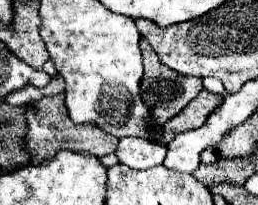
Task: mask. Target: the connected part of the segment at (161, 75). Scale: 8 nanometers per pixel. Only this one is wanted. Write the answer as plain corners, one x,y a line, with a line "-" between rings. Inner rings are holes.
141,39
141,53
143,53
143,65
145,65
145,75
143,75
143,81
141,81
143,101
147,101
155,121
159,121
163,125
171,117
175,117
195,95
199,95
199,91
203,89
203,81
199,77
181,75
181,73
169,69
167,65
163,65
159,61
159,57
155,55
155,51
151,49
151,45
147,43
147,39

